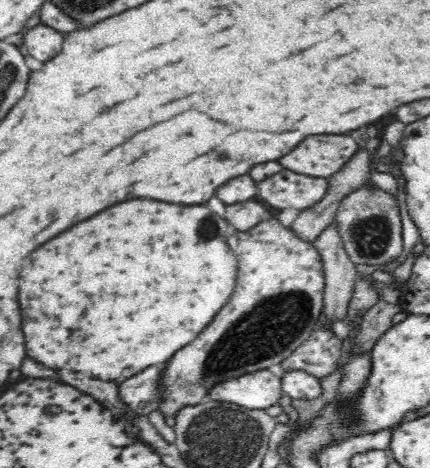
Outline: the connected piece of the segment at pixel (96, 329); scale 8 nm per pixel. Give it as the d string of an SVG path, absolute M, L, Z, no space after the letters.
M134 199L124 201L120 205L114 205L98 215L94 215L88 221L82 221L74 227L70 227L66 233L60 233L58 237L44 243L38 251L34 251L28 259L28 265L22 267L20 273L20 309L22 309L22 329L26 335L26 351L28 357L40 361L42 365L50 369L72 369L78 373L94 375L102 381L116 381L126 379L142 369L168 361L178 349L194 341L202 329L216 317L216 313L228 303L234 285L236 285L236 257L228 247L228 239L220 235L230 235L232 227L222 219L220 215L212 213L204 205L170 205L164 201L152 201L152 199Z

